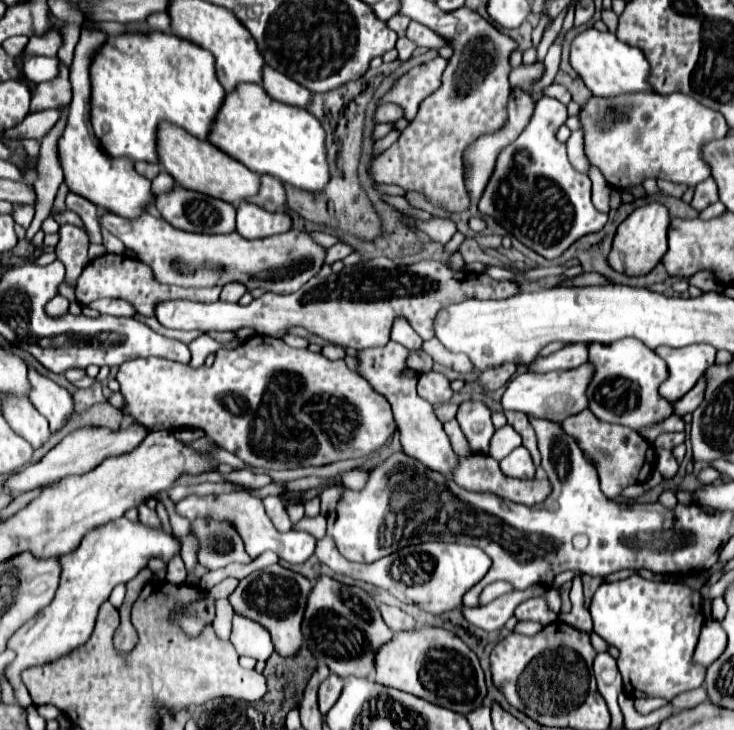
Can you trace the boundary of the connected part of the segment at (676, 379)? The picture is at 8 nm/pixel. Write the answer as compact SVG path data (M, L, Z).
M688 345L682 349L658 347L656 355L668 365L668 379L660 385L660 395L670 403L688 393L704 375L704 369L714 363L716 349L712 345Z

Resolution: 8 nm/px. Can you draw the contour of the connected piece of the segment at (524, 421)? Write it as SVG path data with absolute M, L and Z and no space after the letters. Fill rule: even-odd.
M504 411L506 419L508 419L508 425L512 425L520 435L522 435L522 445L530 451L532 459L534 459L534 465L540 465L540 453L538 453L538 445L536 445L536 433L528 421L528 415L526 413L520 413L520 411Z

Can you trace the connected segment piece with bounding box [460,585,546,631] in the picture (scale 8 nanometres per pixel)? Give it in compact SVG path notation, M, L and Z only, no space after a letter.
M532 585L530 589L524 591L514 591L514 593L506 593L506 597L496 599L492 605L484 605L484 607L466 607L462 605L460 611L466 617L468 623L484 629L484 631L502 631L502 627L506 625L506 621L512 617L514 609L528 599L528 593L536 591L544 591L546 589L542 585Z

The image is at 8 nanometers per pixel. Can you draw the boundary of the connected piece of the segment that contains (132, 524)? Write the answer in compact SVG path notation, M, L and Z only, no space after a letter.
M126 517L90 529L78 549L62 555L62 575L54 601L32 619L28 619L8 641L8 647L16 649L16 661L8 667L6 679L14 687L18 703L22 707L28 707L32 703L28 689L20 679L20 671L36 663L54 661L56 657L72 651L76 645L88 641L94 629L98 607L110 597L112 589L118 583L128 583L132 577L136 577L152 557L170 561L174 555L180 555L180 539L174 533L166 533L162 525L150 527L140 521L130 521Z

